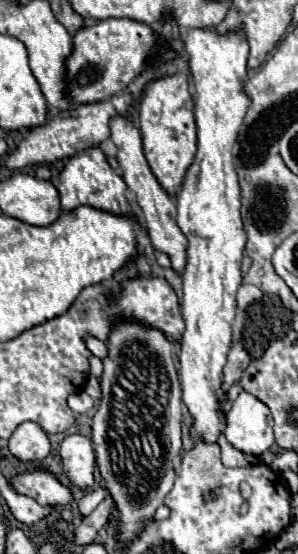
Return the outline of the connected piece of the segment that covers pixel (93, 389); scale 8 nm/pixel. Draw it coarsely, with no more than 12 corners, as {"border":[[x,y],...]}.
{"border":[[87,377],[83,391],[93,399],[101,399],[99,379]]}

